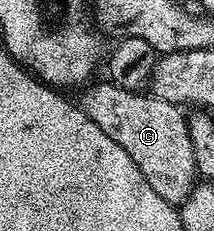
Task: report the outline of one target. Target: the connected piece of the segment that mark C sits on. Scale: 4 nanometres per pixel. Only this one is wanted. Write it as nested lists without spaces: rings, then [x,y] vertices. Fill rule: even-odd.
[[[113,83],[91,84],[80,98],[82,109],[118,146],[128,151],[132,163],[140,167],[152,191],[169,205],[178,207],[188,199],[196,184],[196,158],[192,153],[192,135],[188,135],[187,114],[177,104],[139,91],[133,93]]]

